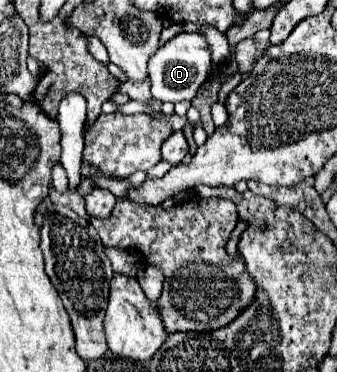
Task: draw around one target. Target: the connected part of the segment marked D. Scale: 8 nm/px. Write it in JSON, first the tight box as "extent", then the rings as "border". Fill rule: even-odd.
{"extent":[148,32,212,102],"border":[[[180,32],[166,44],[162,44],[154,56],[148,62],[148,74],[152,82],[152,96],[160,102],[182,102],[182,100],[192,100],[198,92],[198,88],[204,84],[208,78],[208,70],[212,66],[210,50],[200,34],[188,34]]]}

